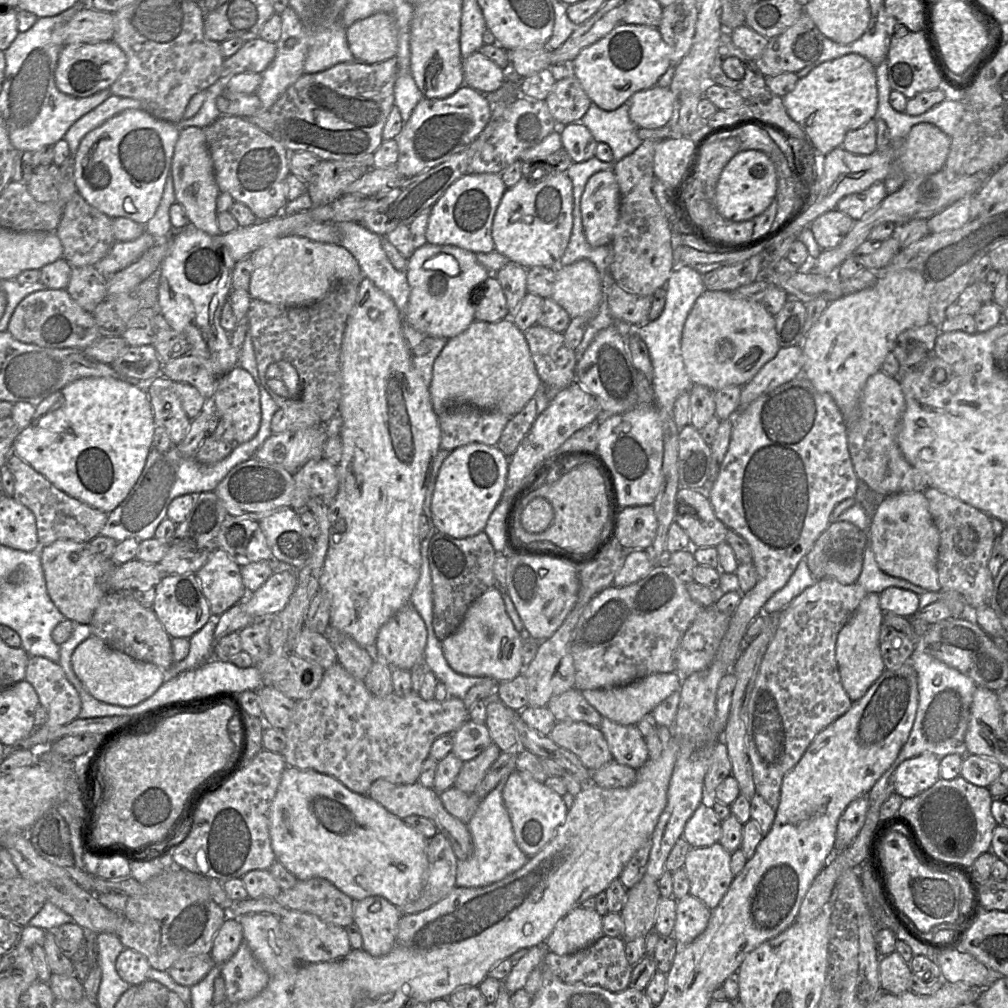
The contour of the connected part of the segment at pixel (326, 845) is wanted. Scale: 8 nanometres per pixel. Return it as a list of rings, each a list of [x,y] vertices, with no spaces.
[[[286,766],[270,806],[269,834],[276,860],[297,880],[324,878],[354,901],[380,896],[403,907],[423,890],[429,865],[428,838],[368,795],[353,792],[332,776]]]

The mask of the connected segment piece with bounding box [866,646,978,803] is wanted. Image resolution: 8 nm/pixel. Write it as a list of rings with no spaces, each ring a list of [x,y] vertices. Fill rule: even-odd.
[[[915,647],[909,662],[913,665],[918,680],[919,702],[915,721],[906,743],[892,765],[881,775],[867,793],[869,803],[874,802],[885,790],[889,777],[906,759],[931,752],[942,758],[948,754],[965,756],[964,742],[970,718],[970,708],[977,684],[968,676],[934,658],[923,649]]]

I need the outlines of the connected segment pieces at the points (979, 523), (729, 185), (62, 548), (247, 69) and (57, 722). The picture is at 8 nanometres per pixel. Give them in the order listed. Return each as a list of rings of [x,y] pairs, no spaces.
[[[928,487],[923,493],[940,535],[937,559],[940,591],[958,592],[975,610],[988,606],[994,587],[994,578],[988,569],[988,562],[996,539],[991,518],[986,513],[936,488]]]
[[[741,150],[725,166],[715,189],[714,203],[726,220],[743,222],[763,213],[773,202],[777,189],[776,169],[771,159],[759,150]]]
[[[60,539],[40,546],[39,553],[48,594],[66,619],[74,623],[90,624],[93,614],[108,593],[108,574],[115,564],[111,559],[93,555],[87,543]]]
[[[259,37],[244,42],[243,46],[232,56],[225,58],[220,77],[233,77],[241,73],[261,74],[276,55],[276,43]]]
[[[30,657],[25,680],[33,686],[48,713],[47,727],[57,728],[78,718],[80,696],[59,663],[45,657]]]

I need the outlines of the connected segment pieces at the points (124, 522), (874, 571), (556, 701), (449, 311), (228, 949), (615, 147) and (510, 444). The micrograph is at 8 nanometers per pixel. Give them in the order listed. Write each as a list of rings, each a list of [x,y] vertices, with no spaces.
[[[249,328],[239,354],[238,365],[253,376],[260,391],[262,417],[257,434],[248,442],[234,444],[234,448],[229,456],[213,465],[200,464],[194,457],[182,456],[177,449],[177,445],[172,446],[166,452],[159,452],[152,448],[135,486],[126,499],[108,514],[107,522],[99,535],[110,537],[118,543],[129,538],[135,538],[138,541],[152,539],[159,524],[167,517],[168,506],[174,498],[184,494],[196,496],[201,492],[214,491],[233,467],[252,458],[264,441],[272,435],[271,421],[279,407],[259,378]]]
[[[869,537],[864,551],[862,570],[857,583],[865,589],[867,594],[880,594],[889,587],[898,587],[910,590],[919,596],[926,592],[930,592],[920,586],[914,585],[904,579],[890,576],[882,571],[876,562],[874,552],[869,544]]]
[[[575,687],[553,697],[547,707],[557,722],[586,722],[592,726],[599,727],[603,718],[584,698],[582,691]]]
[[[429,243],[414,251],[413,255],[407,261],[405,272],[410,287],[405,321],[423,334],[446,339],[458,336],[475,321],[474,306],[476,303],[473,304],[473,296],[476,292],[484,290],[484,282],[491,275],[478,262],[474,252],[456,246],[441,246]]]
[[[227,917],[216,933],[210,955],[216,966],[228,961],[243,942],[243,929],[238,918]]]
[[[592,102],[579,122],[588,128],[596,142],[610,146],[614,162],[631,154],[642,143],[629,117],[628,102],[612,111],[603,110]]]
[[[533,397],[519,413],[510,418],[497,443],[497,447],[507,457],[510,458],[514,454],[537,416],[536,400]]]

